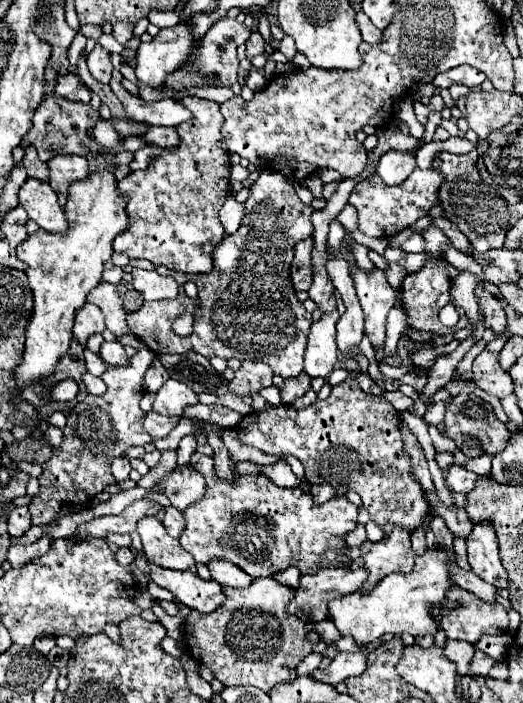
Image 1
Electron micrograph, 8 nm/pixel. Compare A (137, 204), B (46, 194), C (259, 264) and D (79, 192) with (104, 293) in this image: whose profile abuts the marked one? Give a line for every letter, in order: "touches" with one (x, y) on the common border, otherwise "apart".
A: apart
B: apart
C: touches (126, 324)
D: touches (91, 290)

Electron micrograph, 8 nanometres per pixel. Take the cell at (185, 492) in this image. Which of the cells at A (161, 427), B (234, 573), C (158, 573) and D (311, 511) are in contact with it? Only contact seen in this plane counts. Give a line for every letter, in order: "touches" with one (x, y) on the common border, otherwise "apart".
A: apart
B: apart
C: apart
D: touches (204, 489)

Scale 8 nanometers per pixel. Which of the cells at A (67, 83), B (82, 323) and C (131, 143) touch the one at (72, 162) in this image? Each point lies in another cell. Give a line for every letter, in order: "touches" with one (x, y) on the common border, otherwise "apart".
A: apart
B: apart
C: apart

